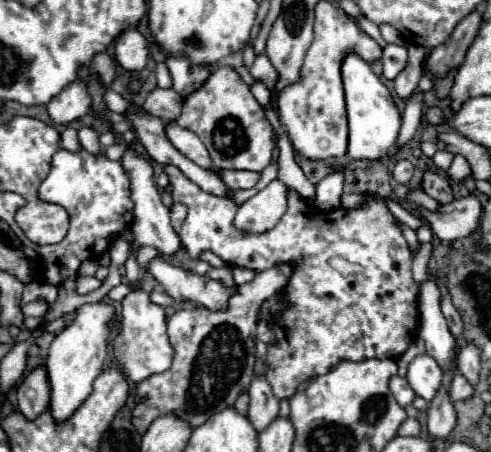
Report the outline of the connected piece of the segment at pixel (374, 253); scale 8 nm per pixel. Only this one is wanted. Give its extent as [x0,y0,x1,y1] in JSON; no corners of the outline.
[165,165,417,399]

